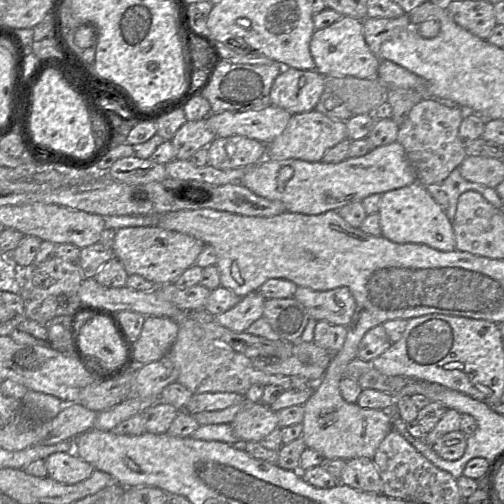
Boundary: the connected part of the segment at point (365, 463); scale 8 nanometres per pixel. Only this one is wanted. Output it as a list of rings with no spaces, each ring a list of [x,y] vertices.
[[[365,457],[346,460],[339,483],[366,493],[383,493],[378,469],[372,459]]]

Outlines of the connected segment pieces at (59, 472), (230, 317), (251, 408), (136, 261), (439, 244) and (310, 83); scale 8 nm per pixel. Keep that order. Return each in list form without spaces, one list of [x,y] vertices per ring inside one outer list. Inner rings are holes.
[[[72,452],[51,454],[45,460],[48,477],[65,484],[76,484],[88,479],[95,468]]]
[[[260,291],[243,297],[233,308],[215,316],[221,326],[233,332],[245,332],[258,319],[263,317],[266,299]]]
[[[248,403],[231,422],[235,436],[245,442],[260,442],[278,428],[276,412],[263,403]]]
[[[157,225],[123,227],[117,229],[113,243],[113,254],[128,275],[138,274],[154,286],[172,284],[185,270],[193,266],[205,244],[185,233],[166,230]]]
[[[418,182],[383,193],[378,214],[381,235],[392,242],[421,243],[440,251],[455,250],[452,221],[428,193],[426,187]]]
[[[283,68],[272,84],[270,103],[292,115],[310,112],[324,91],[324,76],[316,70]]]

